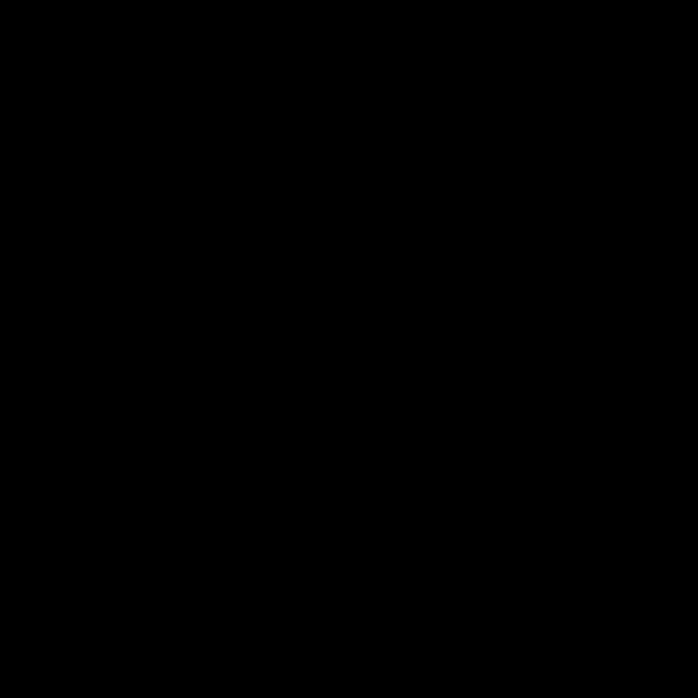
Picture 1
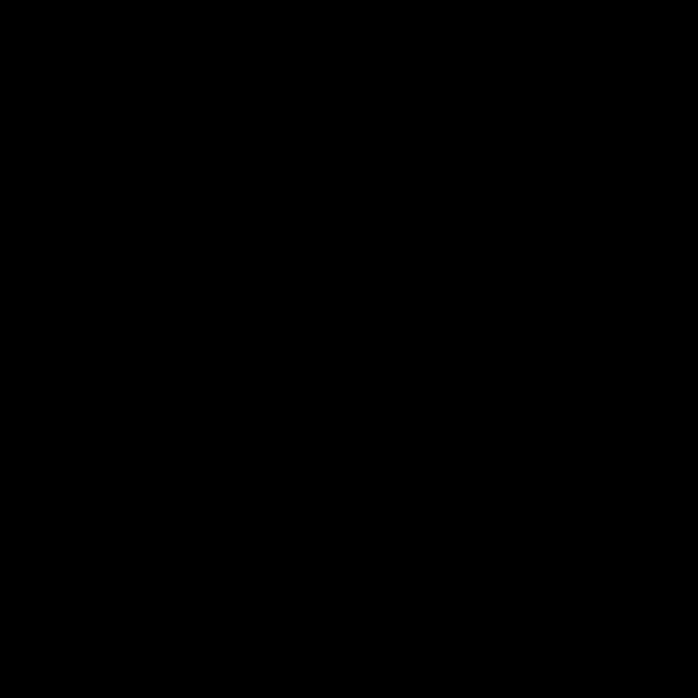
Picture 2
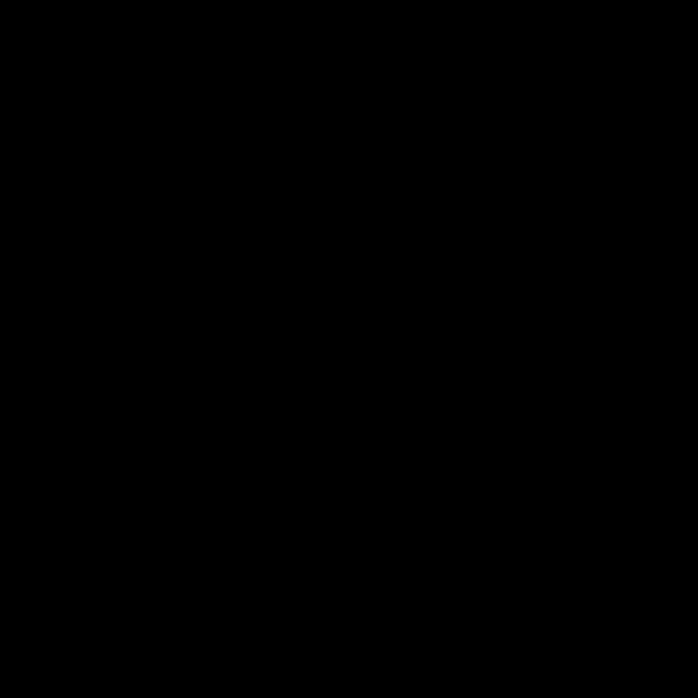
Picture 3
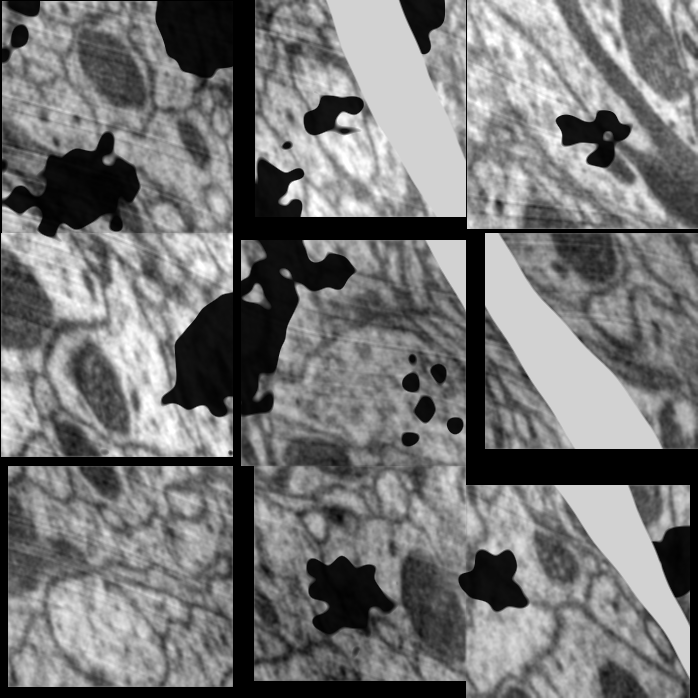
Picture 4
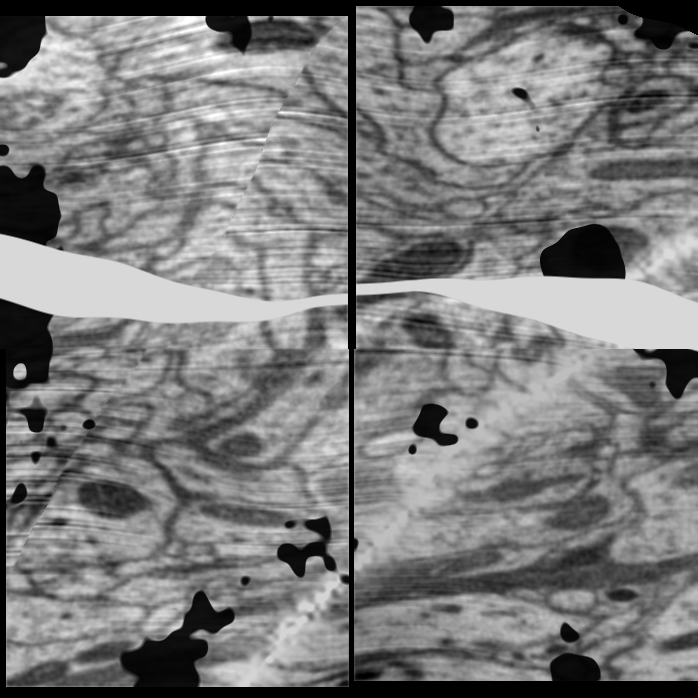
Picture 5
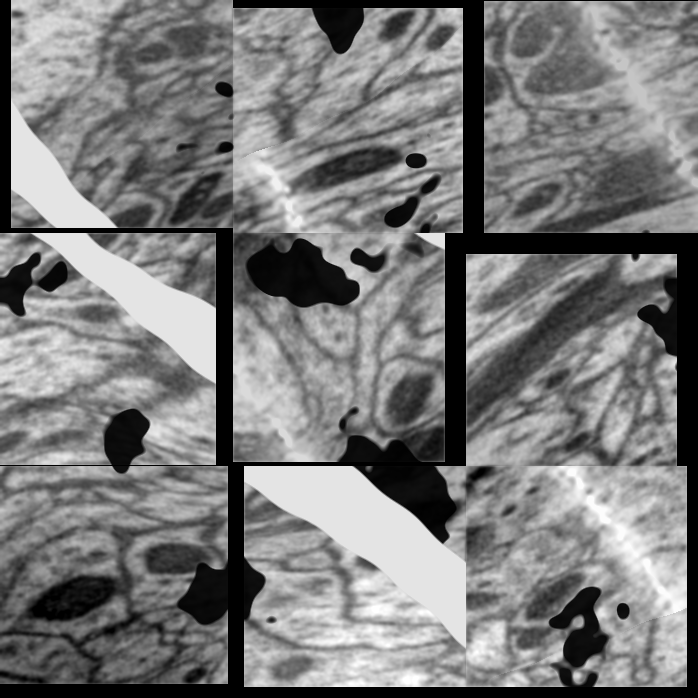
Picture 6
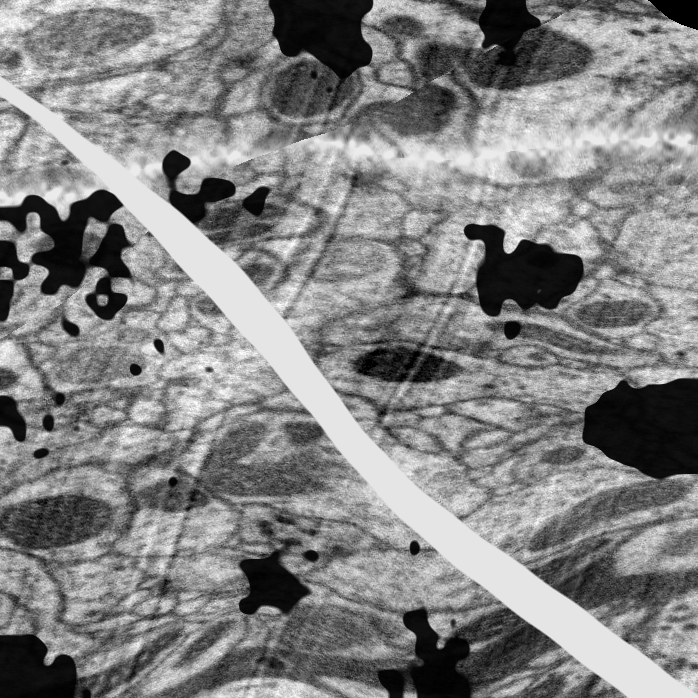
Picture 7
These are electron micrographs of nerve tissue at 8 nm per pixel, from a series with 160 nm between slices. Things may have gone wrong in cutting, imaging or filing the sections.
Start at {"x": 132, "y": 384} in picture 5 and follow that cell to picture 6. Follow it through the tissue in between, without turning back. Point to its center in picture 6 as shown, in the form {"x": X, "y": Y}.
{"x": 614, "y": 677}

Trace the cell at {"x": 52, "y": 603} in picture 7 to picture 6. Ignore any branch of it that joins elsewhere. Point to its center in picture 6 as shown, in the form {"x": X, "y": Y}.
{"x": 59, "y": 662}

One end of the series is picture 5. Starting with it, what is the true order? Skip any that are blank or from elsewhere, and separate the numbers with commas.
5, 6, 7, 4

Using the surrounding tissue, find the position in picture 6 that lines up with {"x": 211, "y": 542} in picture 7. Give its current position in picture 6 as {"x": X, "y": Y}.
{"x": 523, "y": 136}

